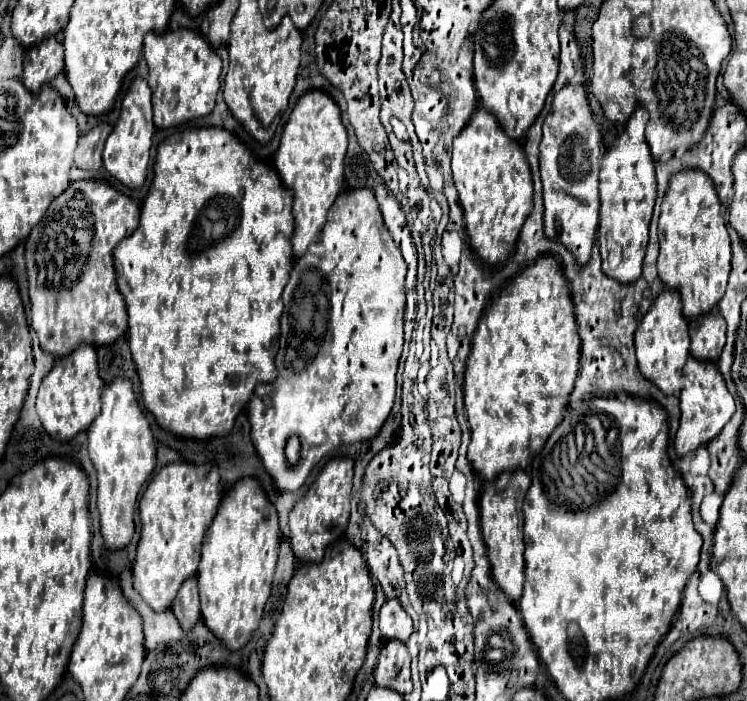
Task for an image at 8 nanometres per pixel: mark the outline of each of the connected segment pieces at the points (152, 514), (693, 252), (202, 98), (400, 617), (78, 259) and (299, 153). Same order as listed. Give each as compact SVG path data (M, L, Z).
M165 466L149 482L141 498L143 532L133 562L133 586L157 612L171 608L181 584L195 576L201 542L221 502L217 466Z
M681 170L671 178L669 190L661 206L659 246L661 246L657 260L659 278L665 284L665 288L679 292L685 318L695 318L713 310L725 294L727 278L731 272L731 242L725 228L725 220L721 216L721 202L717 188L709 178L705 178L705 174L701 174L701 170Z
M167 30L165 34L147 34L143 58L149 66L149 88L153 92L155 128L173 128L189 120L207 116L221 86L221 58L209 42L193 30Z
M391 598L381 606L379 628L387 640L401 640L401 642L409 640L413 632L413 620L397 598L395 600Z
M71 182L69 188L51 202L47 214L33 228L25 242L31 326L37 332L43 352L61 358L81 342L89 342L91 346L109 346L127 334L127 310L115 280L113 248L127 236L131 236L137 230L137 226L139 206L107 182Z
M321 90L305 92L291 112L281 134L279 150L275 152L275 170L293 194L295 230L291 244L295 258L301 258L309 244L319 241L327 212L344 186L345 152L347 130L341 122L339 106Z

